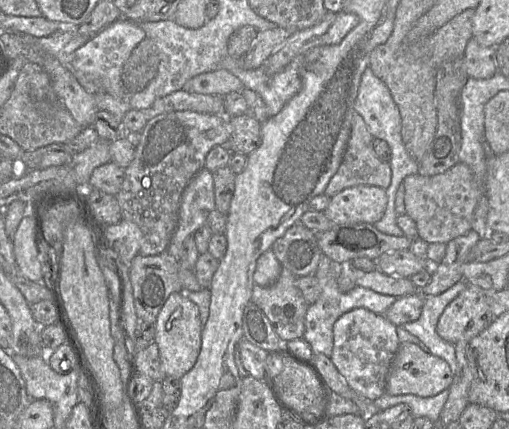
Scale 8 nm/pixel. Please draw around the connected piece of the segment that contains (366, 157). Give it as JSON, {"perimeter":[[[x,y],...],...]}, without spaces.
{"perimeter":[[[354,113],[352,118],[352,128],[347,148],[342,163],[327,185],[323,195],[334,197],[346,188],[360,185],[377,186],[386,190],[391,183],[392,172],[389,162],[382,161],[373,148],[374,137],[370,134],[363,118]]]}

